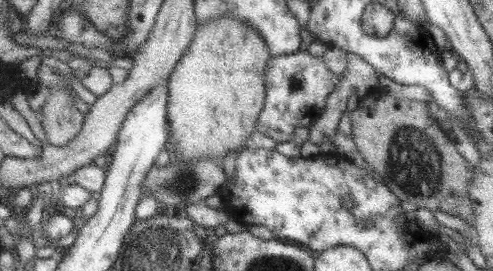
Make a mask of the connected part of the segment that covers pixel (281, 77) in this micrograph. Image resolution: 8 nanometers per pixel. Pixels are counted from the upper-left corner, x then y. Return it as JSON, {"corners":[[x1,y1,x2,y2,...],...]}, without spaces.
{"corners":[[306,50,271,57,265,65,263,77,264,103,255,123,255,132,268,136,273,143,292,140,292,132,296,127,308,128,318,117,324,109,327,93,330,93,330,90,333,90,338,82,339,76,330,73,320,57,313,57]]}

